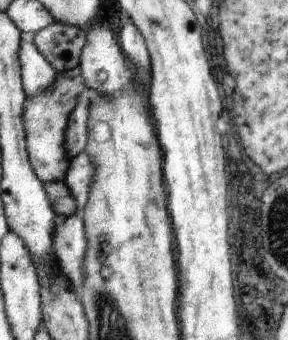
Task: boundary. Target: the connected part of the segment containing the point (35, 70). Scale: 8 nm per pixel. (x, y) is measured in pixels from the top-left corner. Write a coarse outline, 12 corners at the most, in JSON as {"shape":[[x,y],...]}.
{"shape":[[32,41],[19,60],[28,97],[43,93],[57,72]]}

